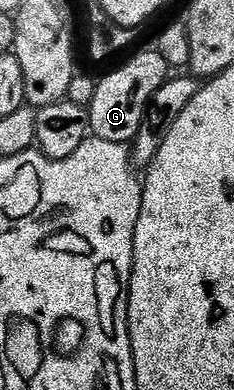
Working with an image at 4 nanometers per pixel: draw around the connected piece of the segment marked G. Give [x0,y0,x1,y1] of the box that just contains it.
[89,48,168,143]

